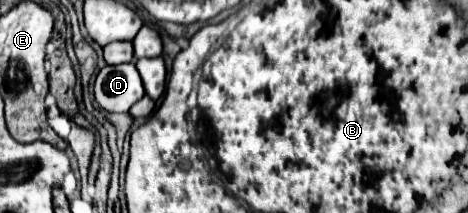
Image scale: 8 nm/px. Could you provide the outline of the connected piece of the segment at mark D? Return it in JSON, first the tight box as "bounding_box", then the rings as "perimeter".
{"bounding_box":[94,65,146,113],"perimeter":[[[106,65],[96,75],[94,97],[106,113],[128,113],[130,107],[146,95],[136,65]]]}

